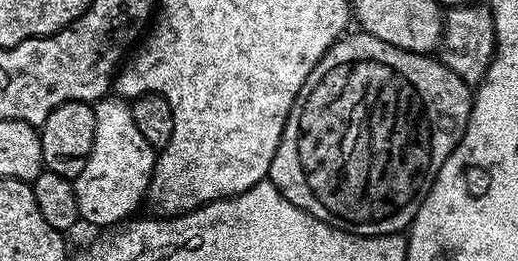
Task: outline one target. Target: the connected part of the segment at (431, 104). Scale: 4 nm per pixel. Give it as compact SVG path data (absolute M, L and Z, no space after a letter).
M362 31L348 32L334 41L329 51L325 51L325 55L319 60L317 67L309 71L309 79L305 79L301 91L295 96L295 102L283 128L281 143L277 147L277 155L273 155L269 180L275 184L277 191L281 191L281 195L285 195L285 199L289 199L289 203L301 207L301 211L321 219L327 225L344 229L346 233L356 233L358 237L402 234L417 215L427 194L431 192L435 176L441 171L445 159L449 159L449 155L463 138L471 114L472 96L472 86L453 75L453 71L446 69L442 60L422 53L410 53L401 47L393 47L393 43L385 43L385 39L377 39Z

